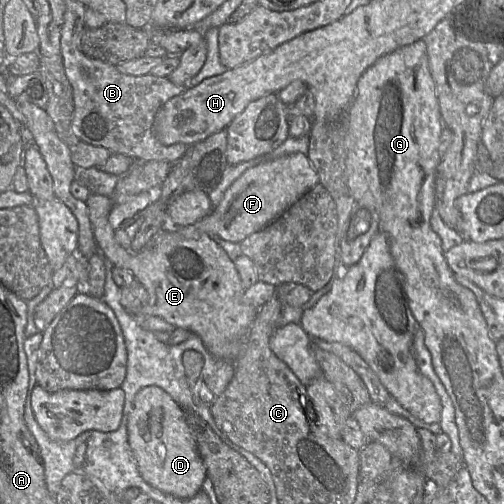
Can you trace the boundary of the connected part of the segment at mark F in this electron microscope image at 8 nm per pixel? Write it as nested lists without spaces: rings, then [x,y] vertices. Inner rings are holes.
[[[292,153],[282,156],[273,161],[259,164],[247,169],[225,191],[224,196],[217,208],[199,222],[193,225],[177,227],[172,232],[178,233],[185,239],[198,239],[201,235],[217,235],[220,238],[241,243],[249,235],[262,230],[278,219],[290,206],[297,202],[304,194],[319,183],[319,176],[308,157],[302,153]]]

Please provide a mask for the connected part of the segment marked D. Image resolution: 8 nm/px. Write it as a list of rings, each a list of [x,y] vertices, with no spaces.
[[[155,385],[146,386],[136,394],[128,414],[127,433],[139,473],[149,485],[181,499],[190,499],[202,489],[206,467],[193,432],[186,422],[185,410],[162,388]]]

